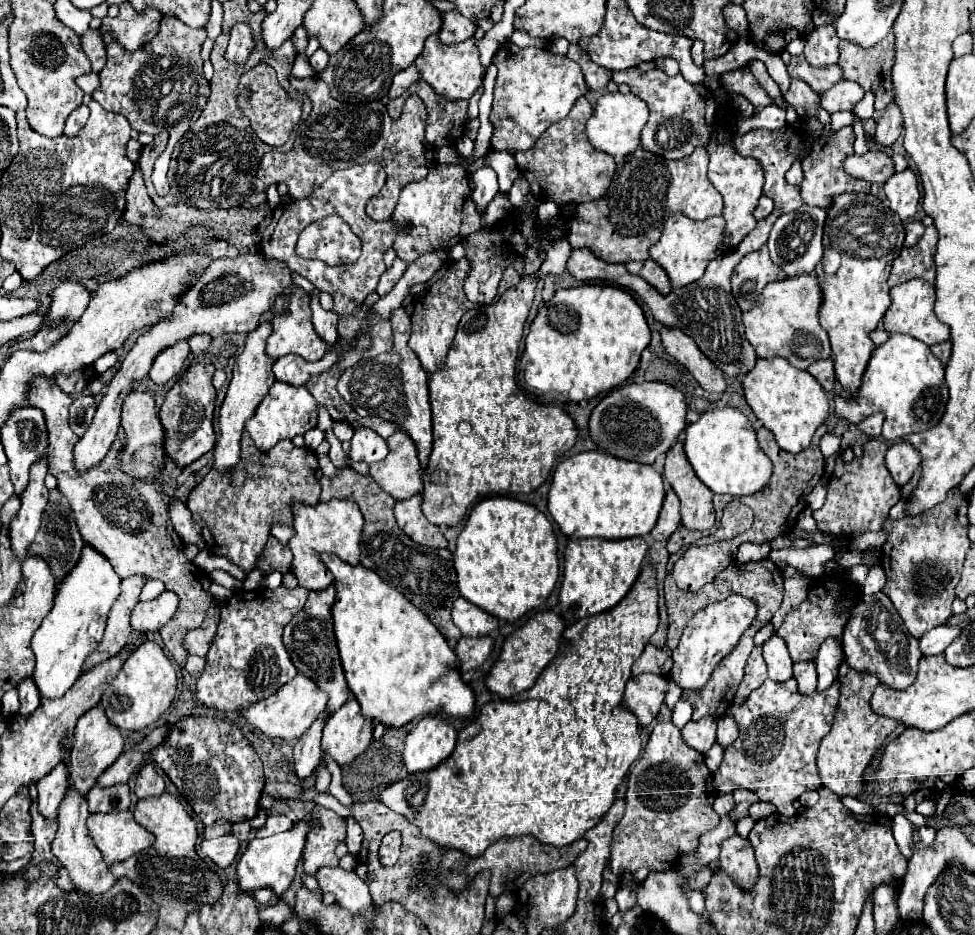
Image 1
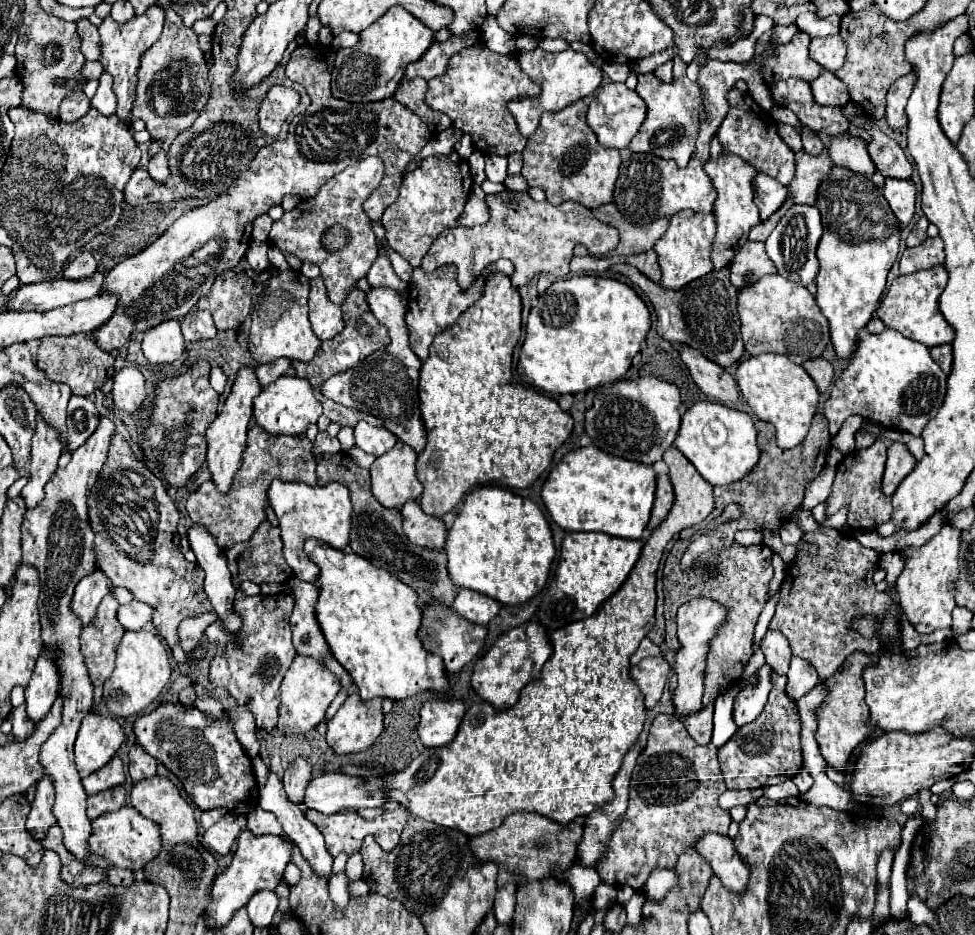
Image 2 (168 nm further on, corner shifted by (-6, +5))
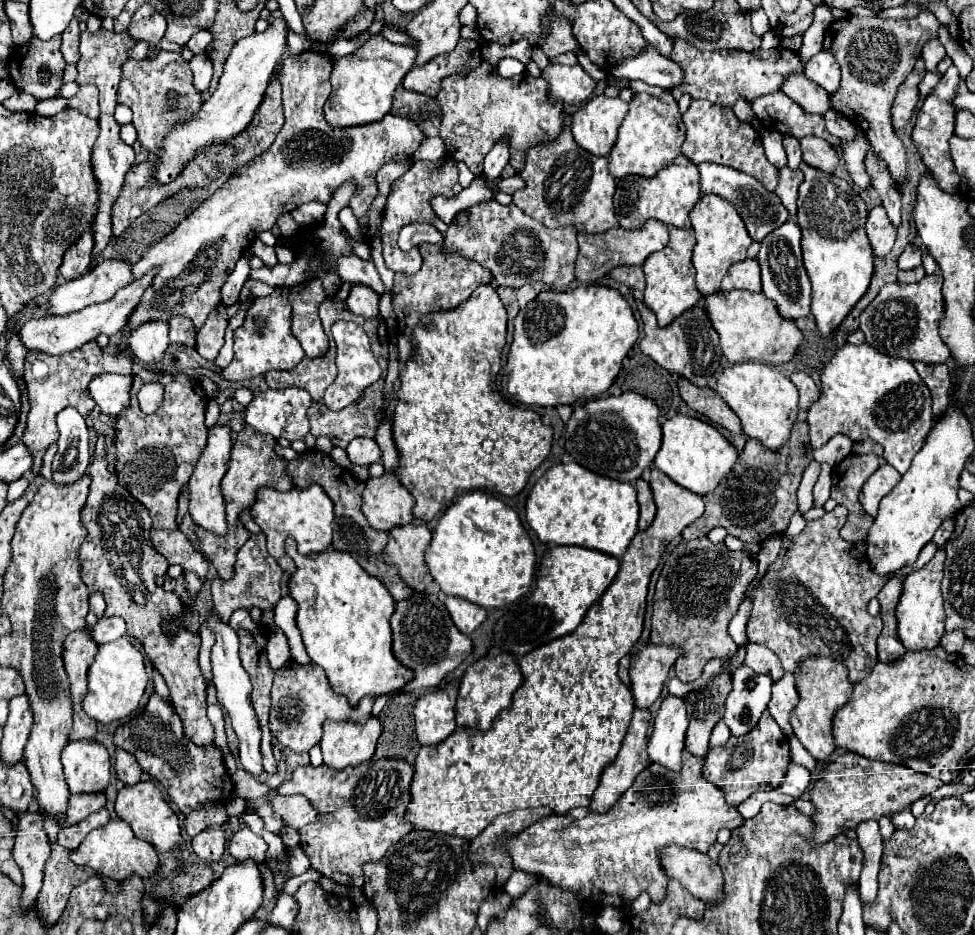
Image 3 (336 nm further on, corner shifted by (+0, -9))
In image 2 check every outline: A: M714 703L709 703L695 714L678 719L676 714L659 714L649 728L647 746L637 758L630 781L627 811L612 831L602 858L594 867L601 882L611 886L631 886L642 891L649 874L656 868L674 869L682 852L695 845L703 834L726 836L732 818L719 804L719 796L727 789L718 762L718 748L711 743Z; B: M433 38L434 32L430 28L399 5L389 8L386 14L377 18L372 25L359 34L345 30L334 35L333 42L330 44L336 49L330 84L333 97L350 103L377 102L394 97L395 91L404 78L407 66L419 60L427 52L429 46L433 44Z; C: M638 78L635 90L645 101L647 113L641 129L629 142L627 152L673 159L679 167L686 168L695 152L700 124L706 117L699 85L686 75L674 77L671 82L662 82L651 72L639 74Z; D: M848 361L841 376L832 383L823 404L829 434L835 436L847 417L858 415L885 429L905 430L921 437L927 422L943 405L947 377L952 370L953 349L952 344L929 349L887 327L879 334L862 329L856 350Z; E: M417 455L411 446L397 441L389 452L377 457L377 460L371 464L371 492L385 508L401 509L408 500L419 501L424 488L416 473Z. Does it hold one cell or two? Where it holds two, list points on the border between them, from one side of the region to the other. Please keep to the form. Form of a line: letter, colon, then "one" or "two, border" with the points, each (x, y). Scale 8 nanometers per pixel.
A: two, border (681, 719), (680, 721), (684, 728), (695, 741), (700, 744), (710, 743)
B: two, border (359, 34), (358, 40), (352, 46), (339, 48), (336, 51)
C: one
D: two, border (930, 349), (928, 351), (930, 357), (947, 375)
E: one

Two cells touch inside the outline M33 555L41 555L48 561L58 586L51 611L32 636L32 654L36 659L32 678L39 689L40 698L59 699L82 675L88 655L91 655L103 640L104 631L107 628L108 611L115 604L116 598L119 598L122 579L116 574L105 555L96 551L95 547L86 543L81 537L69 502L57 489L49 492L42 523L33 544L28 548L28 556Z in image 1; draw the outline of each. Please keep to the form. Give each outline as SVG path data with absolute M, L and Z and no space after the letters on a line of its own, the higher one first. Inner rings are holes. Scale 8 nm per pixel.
M59 490L49 492L49 500L42 515L42 523L33 544L28 548L28 556L41 555L51 566L56 584L59 584L75 564L78 564L85 540L79 534L76 520L72 514L69 502Z
M84 543L78 564L58 584L53 607L32 636L32 654L36 659L32 678L40 698L59 699L82 675L88 655L103 640L108 611L119 598L121 582L105 555Z

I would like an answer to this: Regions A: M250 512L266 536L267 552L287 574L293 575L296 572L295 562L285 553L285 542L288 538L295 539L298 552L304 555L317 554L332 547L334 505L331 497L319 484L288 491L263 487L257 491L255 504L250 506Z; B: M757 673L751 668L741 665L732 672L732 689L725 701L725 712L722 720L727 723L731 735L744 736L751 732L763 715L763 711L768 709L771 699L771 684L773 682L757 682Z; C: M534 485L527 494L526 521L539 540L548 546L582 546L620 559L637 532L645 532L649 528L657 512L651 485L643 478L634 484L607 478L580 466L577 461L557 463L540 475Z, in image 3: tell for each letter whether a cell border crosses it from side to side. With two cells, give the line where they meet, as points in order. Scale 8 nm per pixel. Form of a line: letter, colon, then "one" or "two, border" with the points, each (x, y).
A: one
B: one
C: two, border (634, 484), (639, 508), (637, 521), (637, 529), (639, 531)

